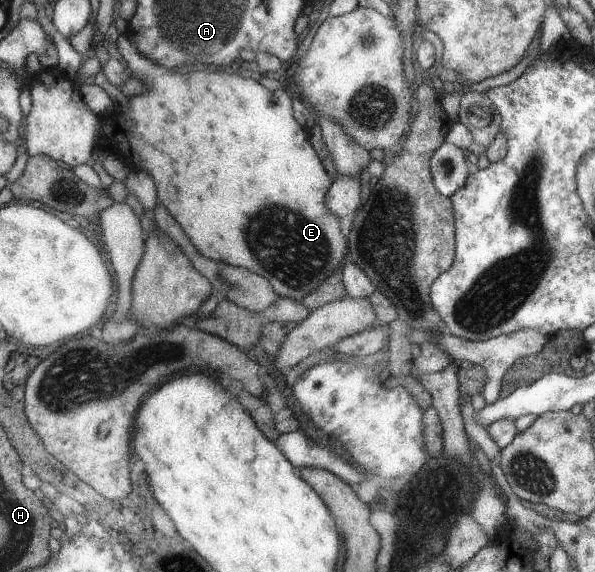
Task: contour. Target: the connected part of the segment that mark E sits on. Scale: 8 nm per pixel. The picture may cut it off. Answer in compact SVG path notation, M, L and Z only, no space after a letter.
M125 32L117 36L115 45L120 56L126 62L126 66L130 70L129 73L132 77L134 76L134 78L146 83L148 90L142 95L128 97L128 107L117 106L117 109L112 110L108 116L96 118L94 112L84 106L84 102L80 100L80 96L78 96L76 90L72 92L70 98L66 98L66 81L68 78L57 67L46 69L45 71L40 70L38 76L36 76L36 80L34 80L36 83L30 89L33 105L31 113L26 118L27 132L23 148L29 156L46 155L56 159L68 168L88 164L90 152L93 151L92 148L94 148L94 142L96 142L96 132L101 132L98 135L101 142L99 148L103 148L108 153L118 155L123 162L126 162L127 166L130 166L130 170L138 168L138 170L144 170L144 172L148 172L152 176L152 180L156 182L158 200L172 214L172 218L182 226L181 229L184 231L184 234L202 256L235 267L246 268L246 270L250 270L250 272L266 278L278 297L300 301L303 296L318 288L331 274L342 270L343 266L347 263L347 237L343 233L339 218L325 207L326 190L329 189L328 186L331 186L330 176L324 172L324 168L322 168L322 164L320 164L314 148L310 146L308 134L292 118L290 98L286 96L283 87L271 92L270 90L266 90L266 88L262 88L254 80L244 80L240 76L230 76L226 72L188 72L188 74L176 74L176 70L170 70L170 68L166 70L164 67L156 66L151 59L141 55L128 40Z

